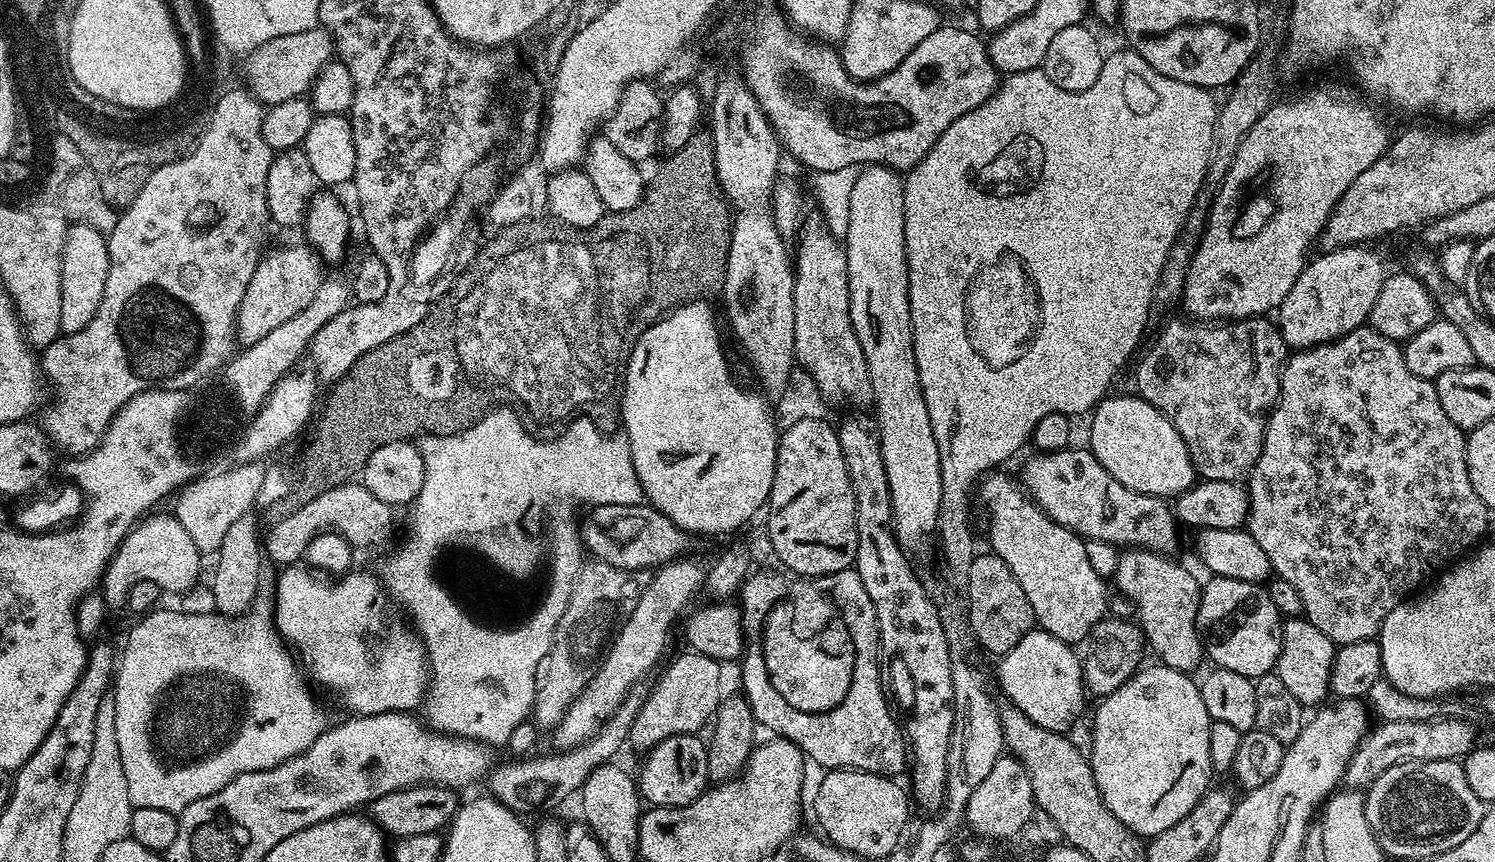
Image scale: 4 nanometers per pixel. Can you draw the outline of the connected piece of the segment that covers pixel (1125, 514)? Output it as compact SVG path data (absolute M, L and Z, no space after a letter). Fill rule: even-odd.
M1069 446L1060 452L1033 455L1033 460L1025 466L1024 476L1022 475L1024 491L1028 493L1032 503L1038 505L1051 520L1077 532L1085 540L1110 542L1121 550L1144 548L1147 552L1174 553L1180 544L1181 529L1169 501L1159 496L1138 494L1122 486L1122 482L1118 482L1118 478L1114 478L1114 474L1110 474L1110 470L1106 470L1106 466L1102 466L1102 462L1098 462L1098 458L1094 458L1087 447L1076 447Z

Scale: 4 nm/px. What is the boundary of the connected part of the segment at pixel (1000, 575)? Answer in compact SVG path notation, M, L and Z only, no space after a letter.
M977 554L974 562L970 562L966 607L975 643L993 652L996 658L1005 656L1011 648L1018 646L1018 642L1022 642L1025 634L1037 627L1030 598L1026 598L1022 586L1018 586L1018 578L1010 574L1010 566L1006 566L1002 558L991 554Z

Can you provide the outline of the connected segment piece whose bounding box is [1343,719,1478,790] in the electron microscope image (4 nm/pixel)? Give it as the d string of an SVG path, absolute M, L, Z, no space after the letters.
M1465 720L1388 721L1377 723L1354 750L1344 771L1343 783L1349 788L1367 789L1390 766L1406 762L1460 760L1477 747L1477 729Z

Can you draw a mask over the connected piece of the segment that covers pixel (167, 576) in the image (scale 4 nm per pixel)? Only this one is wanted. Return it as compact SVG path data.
M145 515L120 543L119 550L108 563L102 581L102 595L109 609L123 609L127 605L131 587L138 582L156 582L165 593L188 592L195 586L200 576L201 552L175 515L156 515Z

